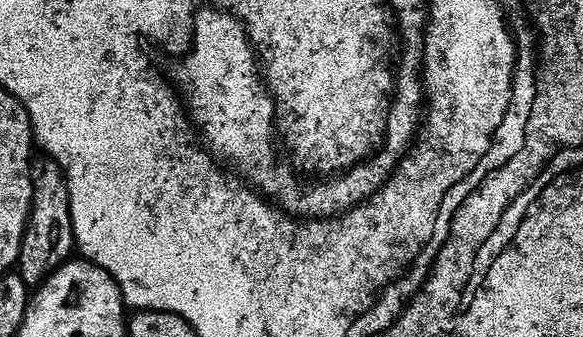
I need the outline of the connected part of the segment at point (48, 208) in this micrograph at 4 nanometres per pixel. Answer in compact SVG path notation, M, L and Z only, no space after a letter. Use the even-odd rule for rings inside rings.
M53 160L45 161L33 167L34 203L30 209L30 222L26 226L26 235L22 241L22 251L16 267L16 273L24 280L24 284L31 288L41 286L76 254L72 208L66 177L62 175L62 169Z

